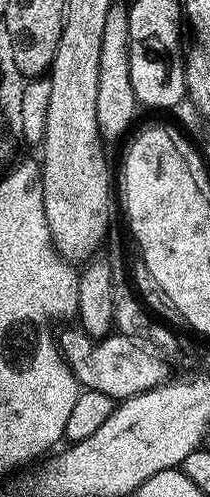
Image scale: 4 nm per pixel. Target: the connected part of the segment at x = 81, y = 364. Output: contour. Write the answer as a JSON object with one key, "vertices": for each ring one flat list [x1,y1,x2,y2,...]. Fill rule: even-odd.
{"vertices":[[76,332,68,338,67,344,71,371,79,379,80,385,84,389,105,394,113,401,127,400,131,396,148,392,168,379,167,368,162,364,164,361,130,336,112,334,96,342,82,332]]}

